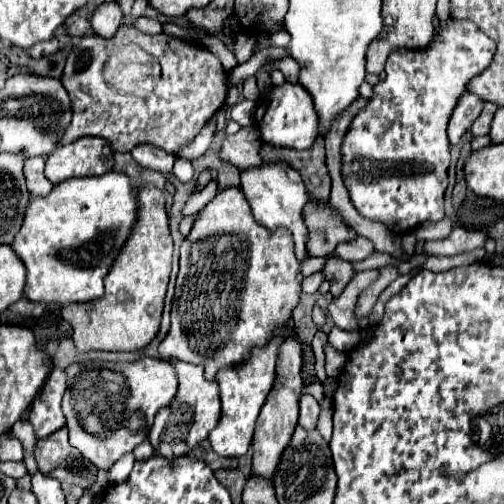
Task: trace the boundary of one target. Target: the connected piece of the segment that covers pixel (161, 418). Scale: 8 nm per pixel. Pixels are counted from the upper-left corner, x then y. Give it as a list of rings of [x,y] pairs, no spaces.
[[[173,362],[177,370],[177,380],[179,380],[179,390],[165,406],[165,410],[157,412],[155,424],[149,432],[149,442],[153,444],[155,452],[165,456],[167,460],[175,460],[179,456],[185,456],[191,448],[195,448],[201,440],[209,436],[213,426],[217,426],[219,416],[221,416],[221,400],[219,400],[219,386],[217,380],[207,380],[203,376],[201,366],[187,364],[187,362]]]

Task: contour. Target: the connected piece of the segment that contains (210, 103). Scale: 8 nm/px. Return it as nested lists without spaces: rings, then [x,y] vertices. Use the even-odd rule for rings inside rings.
[[[121,26],[117,38],[111,40],[99,36],[79,38],[67,56],[61,80],[73,100],[73,120],[61,144],[69,144],[83,136],[99,136],[109,140],[115,152],[129,152],[133,146],[149,142],[167,150],[169,154],[177,154],[179,148],[189,144],[207,124],[207,120],[219,110],[229,90],[227,72],[219,64],[217,56],[213,56],[209,50],[191,46],[169,34],[141,34],[129,26]],[[115,44],[137,44],[159,60],[161,80],[149,96],[123,96],[105,84],[103,66],[115,50]]]

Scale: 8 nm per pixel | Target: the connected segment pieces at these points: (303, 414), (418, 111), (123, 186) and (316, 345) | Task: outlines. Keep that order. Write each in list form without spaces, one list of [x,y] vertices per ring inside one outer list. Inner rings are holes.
[[[303,394],[299,398],[299,424],[307,430],[313,430],[319,416],[319,404],[311,394]]]
[[[449,18],[445,24],[435,28],[435,36],[429,46],[421,50],[397,48],[389,54],[385,66],[387,78],[373,86],[367,106],[353,118],[341,146],[341,176],[349,198],[361,216],[385,224],[397,236],[427,220],[437,222],[445,216],[443,202],[449,184],[447,168],[451,162],[447,124],[461,94],[467,92],[471,78],[491,64],[495,46],[497,44],[473,22]]]
[[[107,172],[103,176],[71,178],[57,184],[49,196],[31,198],[25,220],[11,248],[27,268],[25,298],[31,302],[91,302],[103,294],[103,278],[107,276],[113,260],[125,244],[137,218],[137,198],[131,194],[129,178],[121,172]]]
[[[317,332],[311,346],[313,346],[313,352],[315,352],[315,360],[317,362],[325,362],[325,354],[323,354],[323,348],[327,344],[327,334],[325,332]]]

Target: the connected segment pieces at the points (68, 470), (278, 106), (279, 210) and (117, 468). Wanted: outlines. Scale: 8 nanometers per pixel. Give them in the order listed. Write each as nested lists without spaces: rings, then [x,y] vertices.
[[[67,426],[37,444],[35,460],[43,474],[53,476],[59,482],[77,484],[81,488],[89,488],[97,476],[97,468],[91,462],[83,460],[79,450],[73,450],[69,444]]]
[[[285,84],[281,88],[283,90],[277,90],[279,98],[275,102],[273,102],[273,96],[267,96],[263,102],[259,102],[261,112],[263,112],[263,108],[267,108],[267,112],[263,116],[259,114],[259,118],[257,118],[261,138],[263,138],[263,142],[269,142],[273,146],[307,150],[319,134],[319,116],[313,108],[313,98],[299,84]]]
[[[283,160],[261,162],[261,166],[257,166],[257,168],[243,168],[241,170],[241,190],[247,198],[247,202],[251,204],[255,220],[269,230],[275,230],[279,226],[289,228],[291,234],[293,234],[293,240],[295,240],[297,258],[305,260],[307,258],[307,250],[305,250],[307,228],[303,224],[301,212],[303,212],[303,206],[309,202],[309,194],[305,190],[305,184],[299,176],[299,172],[293,170]]]
[[[129,452],[129,454],[125,454],[121,460],[117,460],[117,462],[109,468],[109,484],[111,484],[113,480],[115,480],[115,482],[125,480],[125,476],[131,472],[133,464],[135,464],[135,456],[133,456],[133,452]]]

